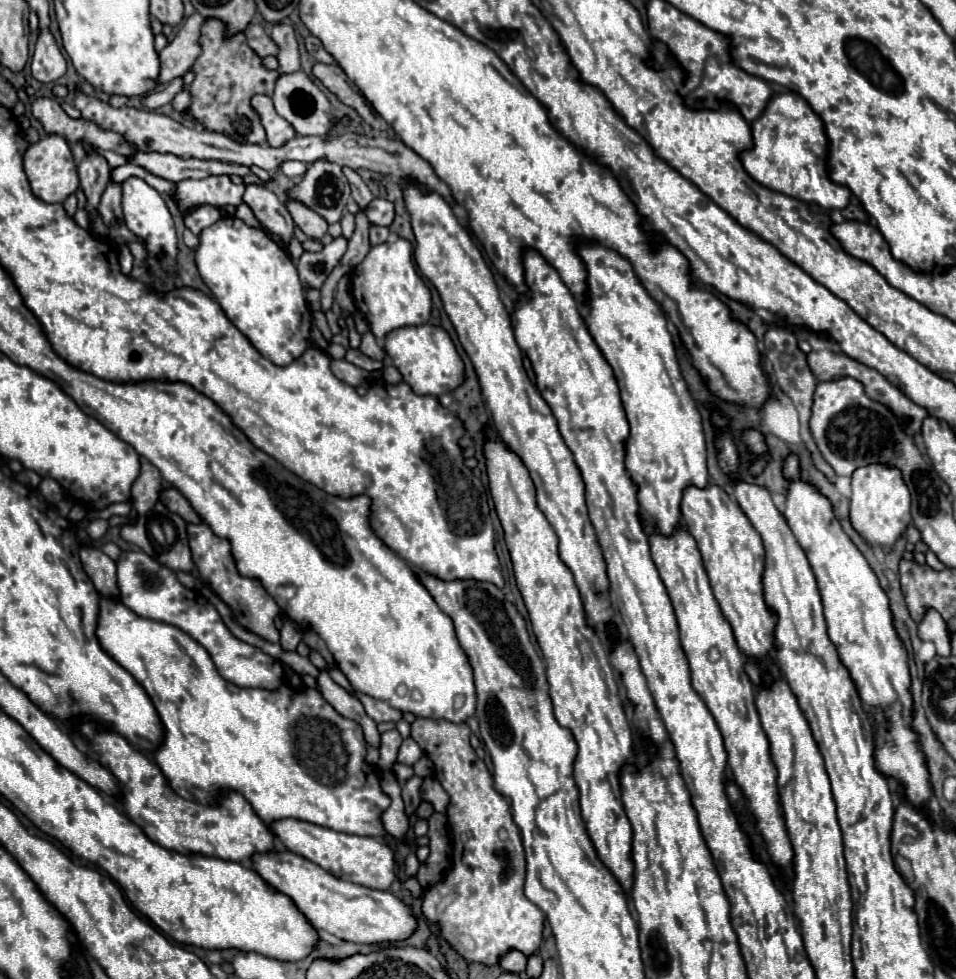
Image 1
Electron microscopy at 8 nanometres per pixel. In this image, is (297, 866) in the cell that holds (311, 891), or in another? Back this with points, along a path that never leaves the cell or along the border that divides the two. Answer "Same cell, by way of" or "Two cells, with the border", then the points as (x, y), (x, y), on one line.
Same cell, by way of (305, 879)

